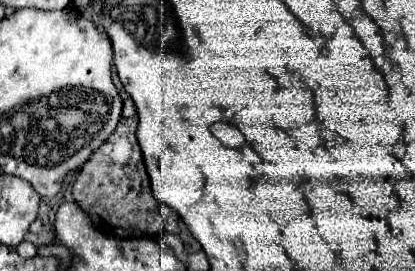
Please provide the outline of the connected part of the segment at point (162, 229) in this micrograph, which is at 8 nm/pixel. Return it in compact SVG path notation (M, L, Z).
M138 115L122 117L118 129L82 167L72 195L74 201L90 215L94 227L110 237L156 237L156 233L180 233L180 217L168 205L156 201L142 151L136 139Z

